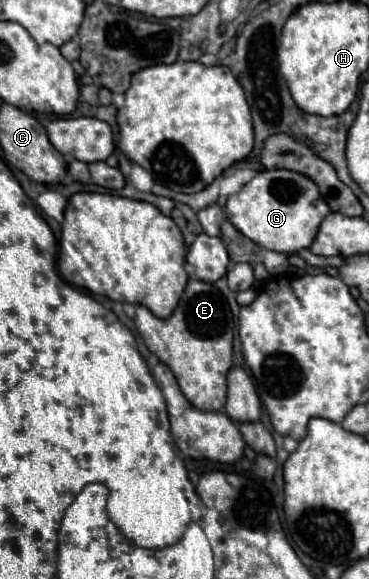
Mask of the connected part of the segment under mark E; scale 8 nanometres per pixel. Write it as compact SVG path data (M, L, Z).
M190 279L170 319L158 319L146 307L138 305L134 323L150 353L172 369L184 397L194 407L202 411L218 411L224 407L228 389L226 375L232 369L234 321L224 295L214 285Z

